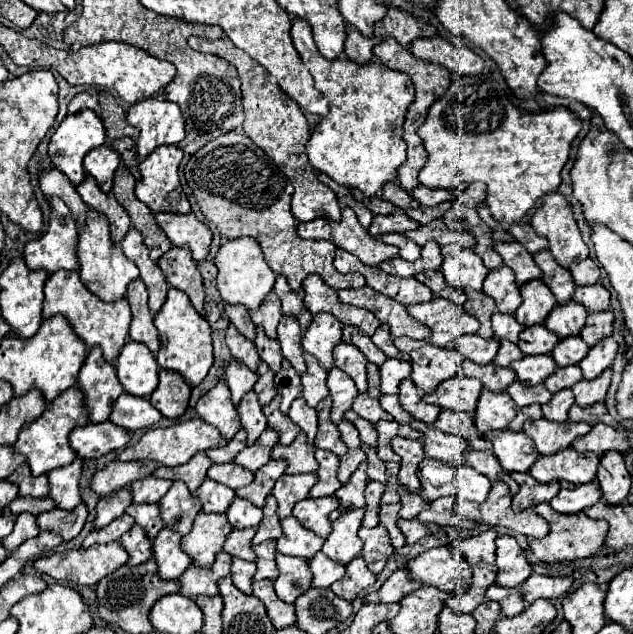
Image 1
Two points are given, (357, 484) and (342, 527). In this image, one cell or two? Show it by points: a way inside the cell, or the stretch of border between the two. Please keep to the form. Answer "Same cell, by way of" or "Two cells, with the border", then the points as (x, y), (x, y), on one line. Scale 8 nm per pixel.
Two cells, with the border (332, 522), (336, 521), (336, 519), (338, 519), (338, 517), (340, 517), (340, 515), (343, 515), (345, 512), (354, 509), (365, 508)

